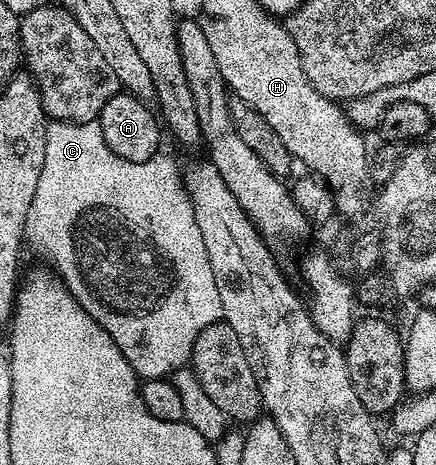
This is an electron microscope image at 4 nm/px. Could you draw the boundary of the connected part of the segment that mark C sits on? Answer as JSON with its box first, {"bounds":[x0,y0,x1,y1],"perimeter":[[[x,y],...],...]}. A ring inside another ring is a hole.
{"bounds":[24,121,222,379],"perimeter":[[[99,121],[95,122],[48,122],[48,131],[46,132],[46,160],[42,164],[42,176],[38,176],[38,188],[34,192],[34,200],[30,204],[30,212],[28,219],[24,225],[24,237],[32,246],[45,258],[47,265],[58,275],[65,288],[72,293],[78,300],[78,304],[82,304],[82,308],[87,314],[98,324],[102,324],[102,328],[106,328],[106,332],[110,336],[110,340],[114,340],[114,344],[118,344],[118,348],[122,352],[122,356],[126,356],[126,360],[130,364],[130,368],[141,379],[149,378],[168,378],[176,370],[182,369],[189,365],[192,349],[194,348],[194,340],[198,340],[198,332],[202,332],[202,328],[206,328],[210,324],[221,321],[222,318],[222,300],[218,300],[218,284],[214,284],[214,272],[210,269],[210,256],[206,256],[206,243],[202,241],[202,232],[198,232],[198,220],[194,220],[194,208],[192,201],[188,195],[188,190],[184,187],[184,179],[182,177],[181,167],[176,167],[176,162],[172,158],[167,158],[164,152],[157,153],[156,157],[146,160],[145,162],[131,162],[130,160],[122,160],[114,152],[110,152],[110,148],[106,144],[106,140],[102,136],[102,128]]]}

